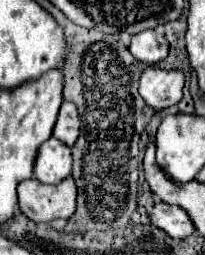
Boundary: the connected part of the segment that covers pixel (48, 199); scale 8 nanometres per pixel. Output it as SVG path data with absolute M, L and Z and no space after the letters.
M30 178L20 182L18 200L20 212L36 224L56 218L68 220L76 210L76 184L72 178L66 178L60 184L48 186Z

